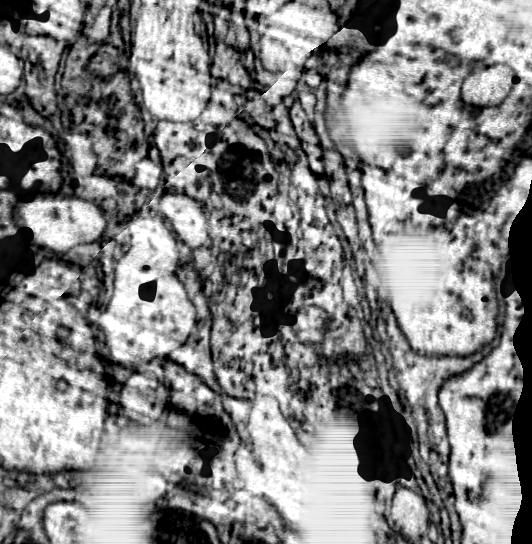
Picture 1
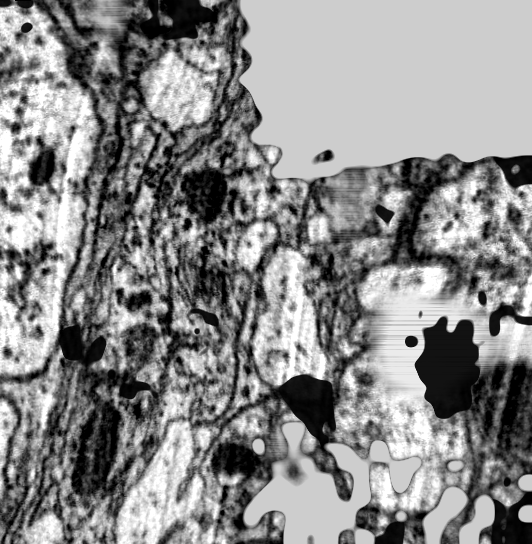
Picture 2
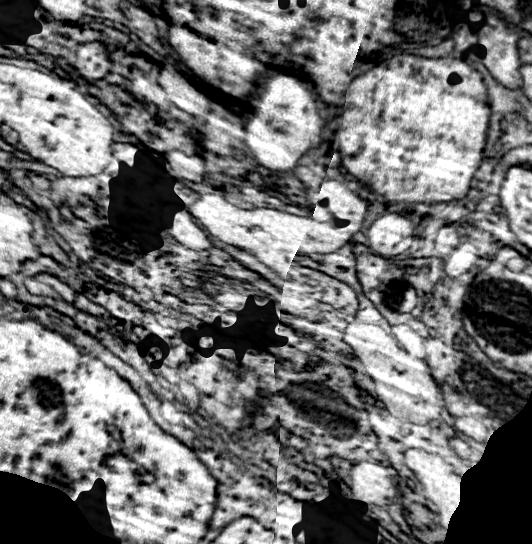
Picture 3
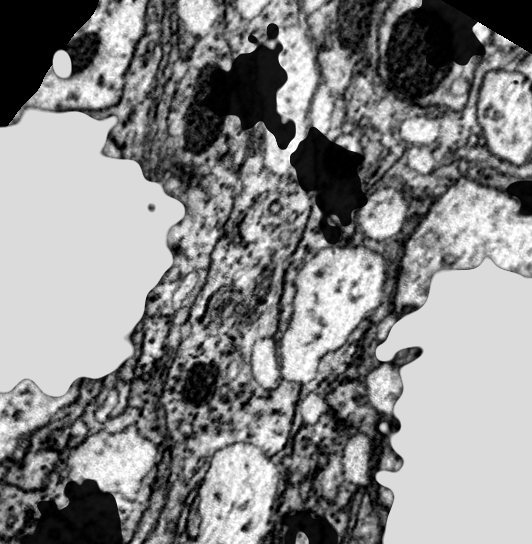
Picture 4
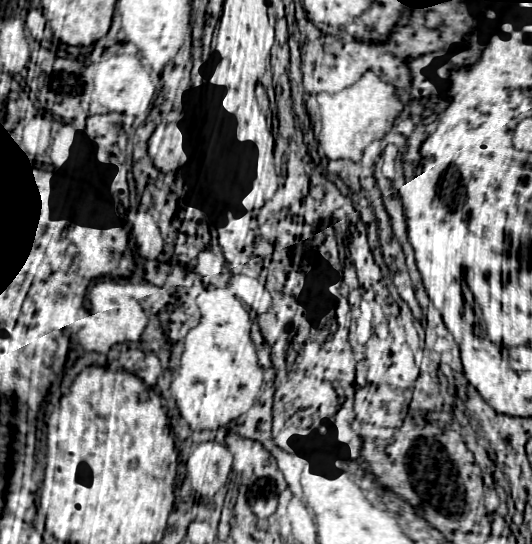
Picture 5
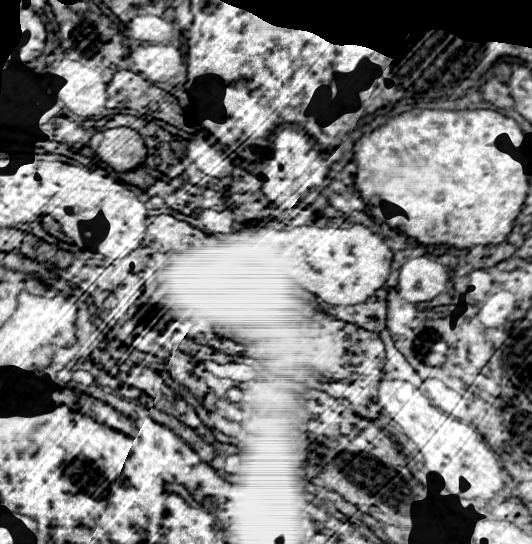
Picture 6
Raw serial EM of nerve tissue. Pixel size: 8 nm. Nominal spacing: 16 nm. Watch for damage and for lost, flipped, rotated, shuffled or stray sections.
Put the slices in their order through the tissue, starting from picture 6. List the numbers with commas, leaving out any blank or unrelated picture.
6, 5, 4, 3, 2, 1

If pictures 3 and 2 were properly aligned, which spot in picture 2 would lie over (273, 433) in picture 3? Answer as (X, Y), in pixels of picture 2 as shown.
(96, 406)

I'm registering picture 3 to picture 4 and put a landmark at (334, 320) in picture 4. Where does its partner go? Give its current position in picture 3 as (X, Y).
(282, 232)

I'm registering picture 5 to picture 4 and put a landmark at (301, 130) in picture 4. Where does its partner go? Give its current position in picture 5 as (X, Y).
(311, 498)

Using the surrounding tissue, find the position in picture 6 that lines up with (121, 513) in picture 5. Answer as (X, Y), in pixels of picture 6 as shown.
(488, 193)

